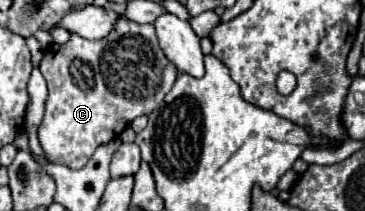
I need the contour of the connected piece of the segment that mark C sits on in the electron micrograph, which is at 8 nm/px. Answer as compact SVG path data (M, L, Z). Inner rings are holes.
M126 17L118 19L114 31L100 41L70 37L64 45L50 45L40 63L40 71L50 91L46 101L46 115L38 129L40 145L46 161L66 165L70 169L82 169L90 161L96 147L116 139L136 117L150 115L178 77L176 67L166 59L158 45L154 25L140 25L128 21Z

